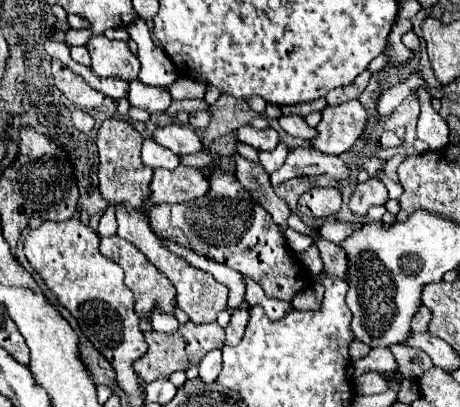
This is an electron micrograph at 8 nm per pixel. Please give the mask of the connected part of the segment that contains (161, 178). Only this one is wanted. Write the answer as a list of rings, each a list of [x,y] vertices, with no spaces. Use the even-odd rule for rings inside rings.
[[[178,165],[174,171],[156,169],[154,171],[154,179],[150,183],[150,203],[148,203],[146,211],[150,207],[154,207],[156,203],[184,203],[184,201],[192,201],[192,199],[204,195],[204,191],[208,191],[208,181],[204,177],[204,173],[194,169],[194,167]]]

